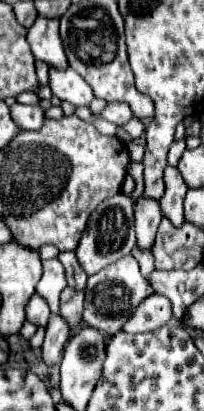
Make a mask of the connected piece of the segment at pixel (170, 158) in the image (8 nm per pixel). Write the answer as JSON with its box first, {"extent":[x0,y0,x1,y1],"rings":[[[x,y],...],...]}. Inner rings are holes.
{"extent":[167,135,187,166],"rings":[[[186,135],[181,140],[174,140],[167,155],[167,163],[169,165],[171,166],[178,165],[178,162],[183,152],[186,150],[186,140],[187,140]]]}

